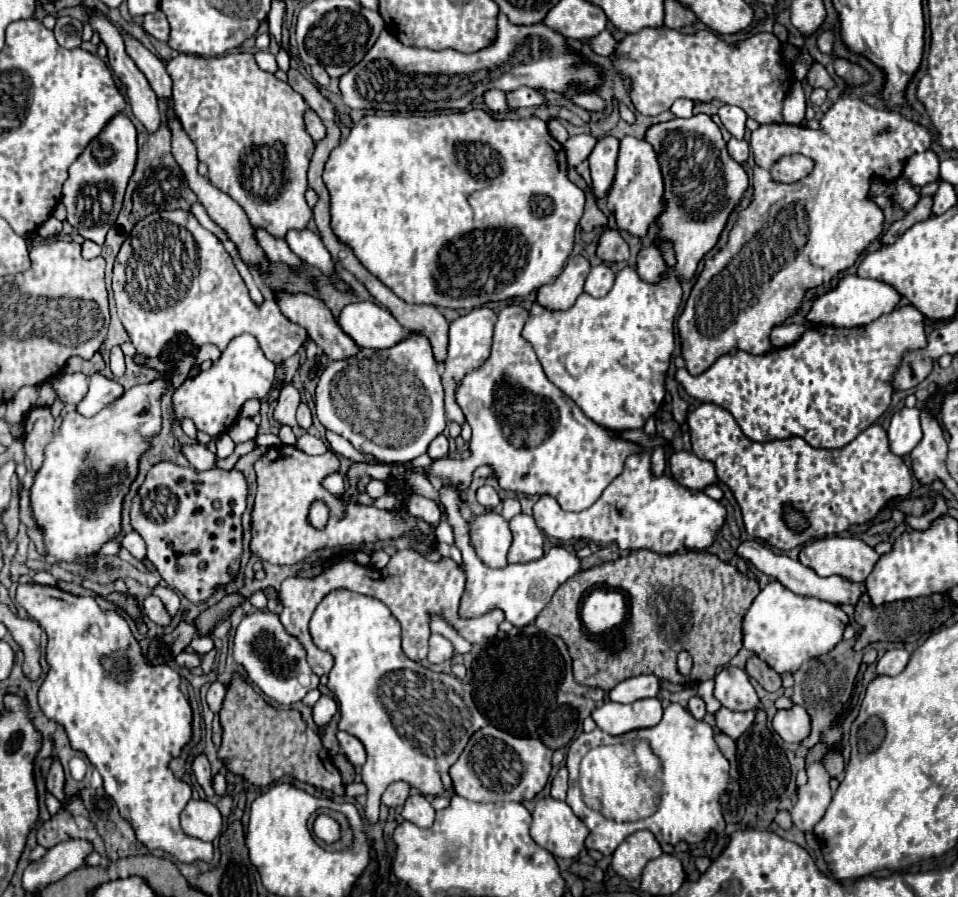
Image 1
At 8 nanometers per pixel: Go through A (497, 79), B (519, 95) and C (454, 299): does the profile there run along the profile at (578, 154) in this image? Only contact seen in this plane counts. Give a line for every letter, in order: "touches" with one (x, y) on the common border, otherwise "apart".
A: apart
B: apart
C: touches (565, 153)

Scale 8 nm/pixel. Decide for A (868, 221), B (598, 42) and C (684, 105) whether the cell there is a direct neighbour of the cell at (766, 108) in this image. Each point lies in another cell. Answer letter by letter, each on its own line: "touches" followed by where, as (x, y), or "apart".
A: touches (771, 122)
B: touches (614, 47)
C: touches (681, 97)

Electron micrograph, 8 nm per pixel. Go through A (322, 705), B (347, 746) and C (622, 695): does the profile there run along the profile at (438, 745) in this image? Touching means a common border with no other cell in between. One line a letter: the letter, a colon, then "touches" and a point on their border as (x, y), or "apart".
A: touches (335, 700)
B: touches (360, 742)
C: apart

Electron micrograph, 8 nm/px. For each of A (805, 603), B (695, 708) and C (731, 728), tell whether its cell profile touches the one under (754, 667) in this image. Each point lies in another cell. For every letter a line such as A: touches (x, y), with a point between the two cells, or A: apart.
A: touches (768, 664)
B: apart
C: apart

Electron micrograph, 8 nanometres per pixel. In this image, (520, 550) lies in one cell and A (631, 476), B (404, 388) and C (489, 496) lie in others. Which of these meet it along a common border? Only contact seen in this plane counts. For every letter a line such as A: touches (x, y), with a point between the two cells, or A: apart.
A: touches (538, 526)
B: apart
C: apart

